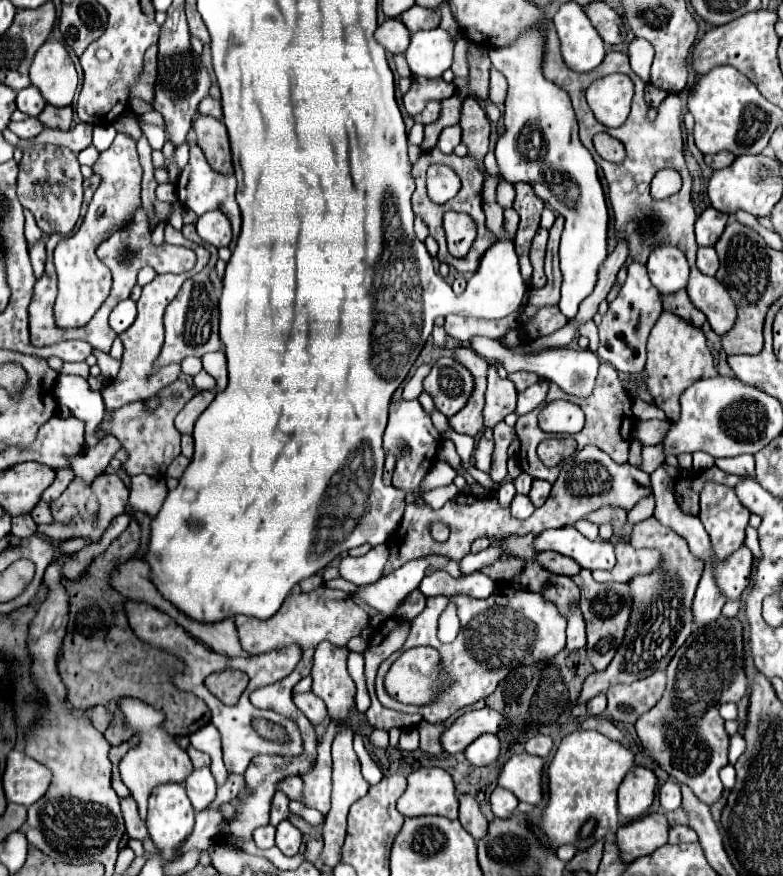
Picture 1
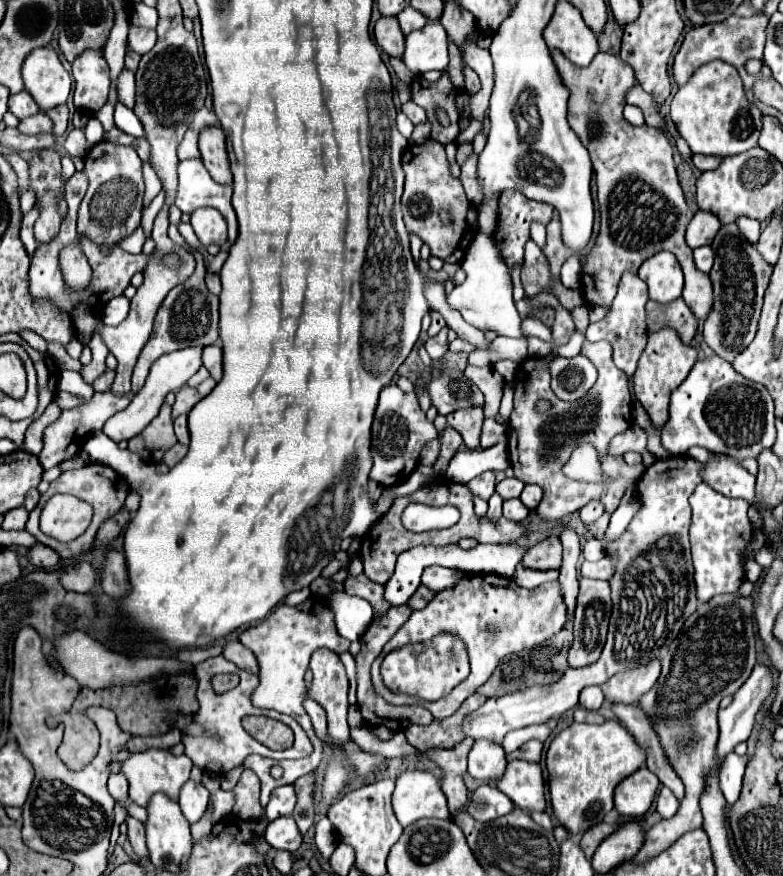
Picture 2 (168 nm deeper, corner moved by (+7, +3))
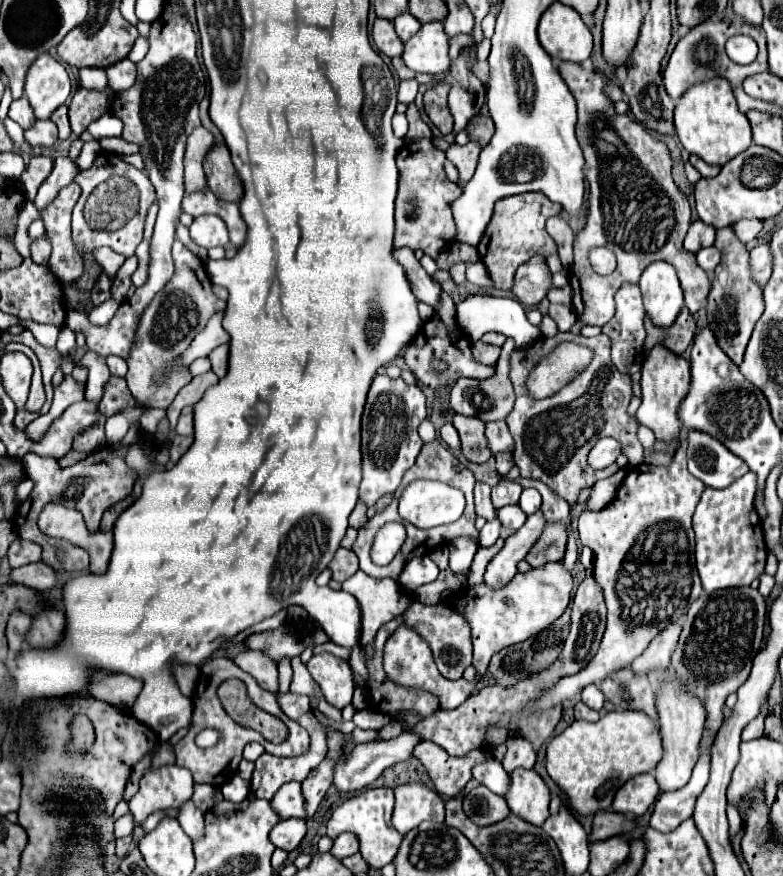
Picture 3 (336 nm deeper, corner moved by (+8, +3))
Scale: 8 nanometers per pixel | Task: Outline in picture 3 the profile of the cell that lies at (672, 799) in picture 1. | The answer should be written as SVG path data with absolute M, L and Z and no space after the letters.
M710 752L702 754L690 782L684 788L662 792L654 804L654 812L650 818L650 826L660 832L674 830L682 820L690 818L694 812L694 802L698 794L702 792L702 786L706 786L708 770L710 770Z

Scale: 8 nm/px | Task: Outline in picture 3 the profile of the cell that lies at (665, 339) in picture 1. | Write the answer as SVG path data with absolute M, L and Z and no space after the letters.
M662 344L654 346L642 364L642 406L638 408L636 420L648 426L658 440L674 440L680 432L680 420L676 410L686 396L690 386L690 364L682 356L666 350Z

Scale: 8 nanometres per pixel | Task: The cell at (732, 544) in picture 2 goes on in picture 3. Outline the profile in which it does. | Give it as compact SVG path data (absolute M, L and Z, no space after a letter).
M748 472L738 482L724 490L706 488L694 512L696 532L696 568L706 592L724 588L750 586L754 578L764 572L766 542L762 532L762 520L754 512L756 474Z

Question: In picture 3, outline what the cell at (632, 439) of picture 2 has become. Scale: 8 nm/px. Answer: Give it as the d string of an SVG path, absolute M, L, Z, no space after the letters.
M602 438L602 440L598 440L598 444L590 450L588 464L590 464L592 468L606 468L606 466L614 464L620 454L622 454L622 446L620 446L618 440L614 440L614 438Z

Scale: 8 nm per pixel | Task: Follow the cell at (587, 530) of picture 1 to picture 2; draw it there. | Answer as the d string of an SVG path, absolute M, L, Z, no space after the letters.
M591 500L591 502L585 504L585 508L583 508L579 514L581 514L581 520L583 520L585 524L591 524L591 522L595 522L603 512L605 512L603 504L601 504L599 500Z

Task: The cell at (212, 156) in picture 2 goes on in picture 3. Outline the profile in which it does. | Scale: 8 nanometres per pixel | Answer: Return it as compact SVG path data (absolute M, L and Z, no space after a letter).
M214 144L208 150L208 156L204 158L204 172L210 190L218 194L218 198L232 202L238 202L242 198L244 188L238 180L238 174L234 172L226 144Z

